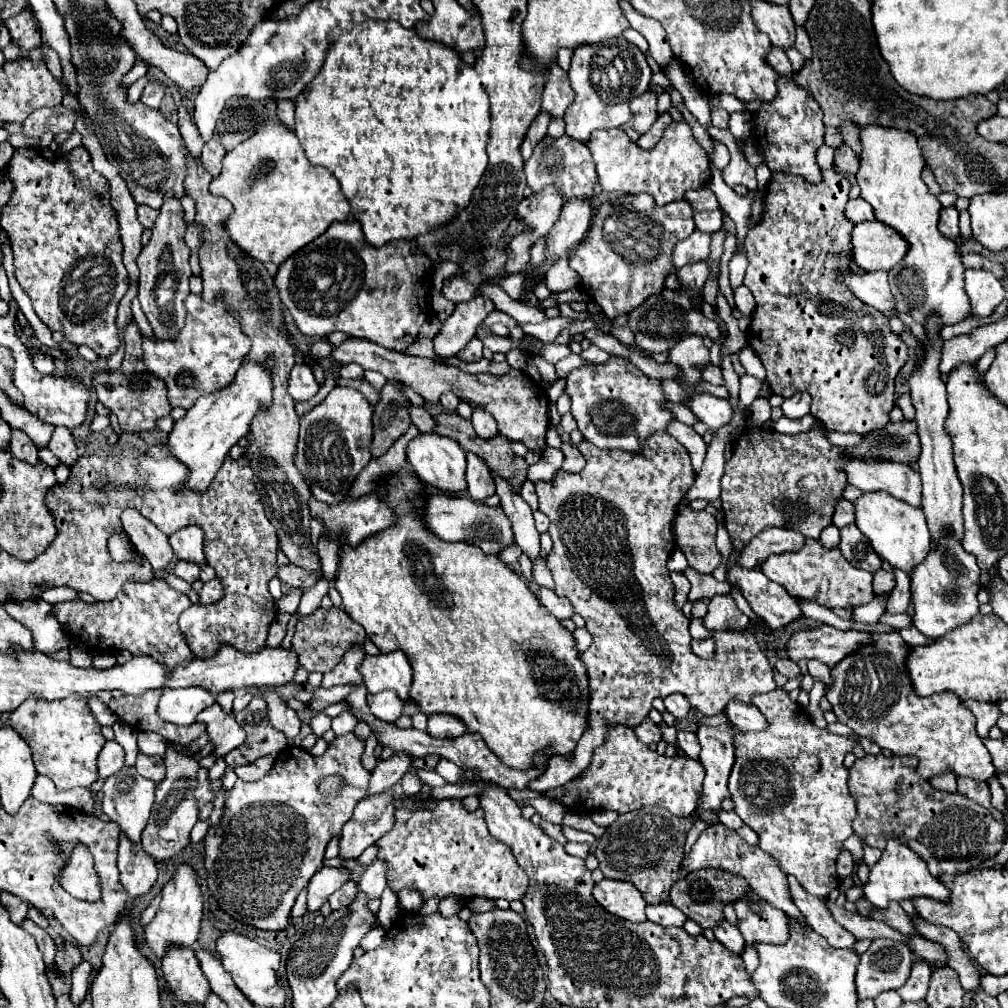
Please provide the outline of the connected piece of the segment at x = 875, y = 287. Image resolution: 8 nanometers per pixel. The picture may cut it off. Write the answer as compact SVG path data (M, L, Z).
M837 272L837 282L845 284L863 304L873 306L879 312L889 312L895 308L895 300L889 292L887 272Z

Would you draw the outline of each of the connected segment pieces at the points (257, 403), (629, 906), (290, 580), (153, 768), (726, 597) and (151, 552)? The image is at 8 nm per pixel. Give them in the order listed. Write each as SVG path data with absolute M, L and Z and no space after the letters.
M245 362L235 374L235 380L231 386L215 392L201 396L193 408L187 410L187 414L175 422L173 430L169 436L163 440L167 446L169 454L175 456L179 462L183 462L189 468L187 482L183 484L185 488L193 492L205 492L215 478L217 470L221 468L225 456L229 454L231 446L235 446L243 436L249 432L249 422L251 418L267 408L273 398L273 388L271 388L271 374L263 370L261 364L255 362Z
M603 878L599 884L595 884L593 896L607 912L611 912L619 918L625 918L631 922L647 920L645 918L647 902L643 900L641 892L629 882Z
M283 566L279 568L277 572L279 580L291 588L301 588L301 590L309 590L311 586L315 586L321 578L323 578L323 572L311 572L311 570L303 570L299 566Z
M141 754L137 756L137 762L135 762L135 770L141 774L141 776L147 776L149 780L153 782L161 782L163 776L165 776L165 764L163 764L163 758L159 756L147 756L147 754Z
M719 594L709 600L709 612L703 624L709 630L745 630L749 618L737 608L731 594Z
M125 508L121 514L121 526L129 534L131 542L151 562L153 570L165 570L173 560L175 552L167 536L151 524L137 508Z

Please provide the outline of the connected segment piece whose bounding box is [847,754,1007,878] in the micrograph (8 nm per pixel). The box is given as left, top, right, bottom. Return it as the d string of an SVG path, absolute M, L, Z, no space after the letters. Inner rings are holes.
M865 754L849 768L847 786L857 802L853 834L867 846L879 850L885 848L889 838L907 842L913 852L923 856L931 876L935 878L943 874L969 872L973 864L993 858L1003 846L1007 826L967 796L935 790L927 780L921 780L913 756Z

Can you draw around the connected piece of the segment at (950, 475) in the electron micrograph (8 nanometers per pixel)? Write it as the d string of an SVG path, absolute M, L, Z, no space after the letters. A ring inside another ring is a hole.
M929 316L925 330L931 336L929 342L923 342L927 346L927 356L925 362L919 370L913 372L909 378L911 386L911 400L917 410L915 422L917 422L917 432L921 438L921 456L919 456L919 476L923 482L923 512L931 530L931 544L937 546L945 534L955 536L957 540L963 540L963 516L961 516L961 496L963 496L963 486L957 478L955 464L953 464L953 444L951 438L947 436L945 430L945 418L949 414L949 404L947 404L947 392L945 384L939 374L939 354L941 354L941 344L943 340L937 336L937 332L943 326L939 324L939 316Z

